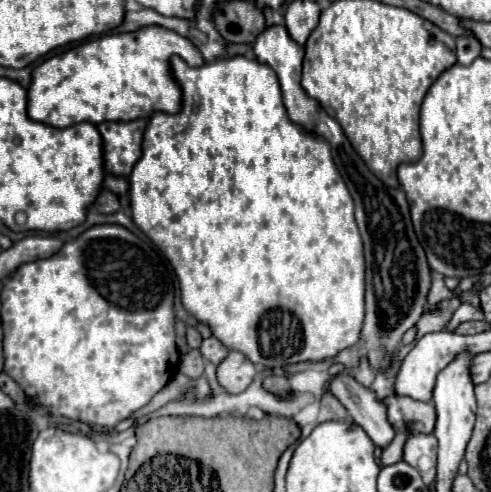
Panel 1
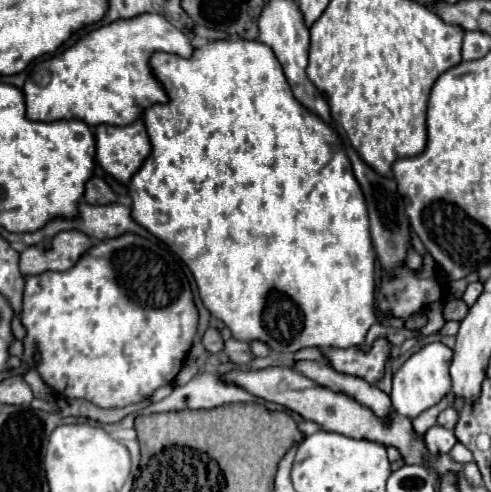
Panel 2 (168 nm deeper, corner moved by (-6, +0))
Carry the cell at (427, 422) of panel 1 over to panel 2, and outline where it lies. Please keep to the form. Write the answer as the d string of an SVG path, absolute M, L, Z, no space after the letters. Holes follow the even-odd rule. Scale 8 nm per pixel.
M452 406L438 414L438 426L444 426L444 428L452 430L456 426L456 422L458 422L458 410L452 408Z

